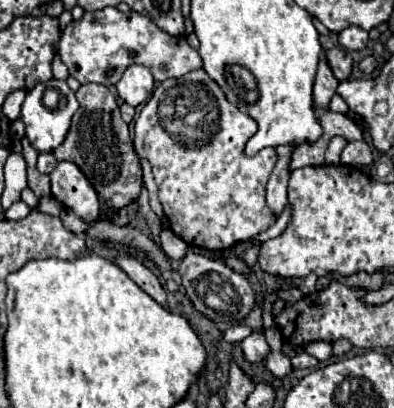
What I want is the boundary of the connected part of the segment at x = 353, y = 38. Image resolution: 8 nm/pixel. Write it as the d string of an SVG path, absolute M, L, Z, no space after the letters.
M350 26L346 30L342 30L338 34L338 42L342 44L342 48L346 48L348 52L352 50L362 50L368 44L368 32L358 28L358 26Z

